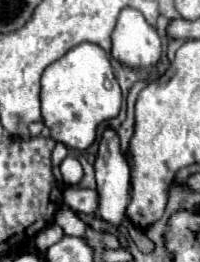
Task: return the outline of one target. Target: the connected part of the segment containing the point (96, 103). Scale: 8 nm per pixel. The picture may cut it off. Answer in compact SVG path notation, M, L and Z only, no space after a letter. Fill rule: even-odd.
M78 44L42 74L42 120L50 136L68 148L86 150L100 122L114 118L120 110L120 86L110 64L110 56L98 44Z

